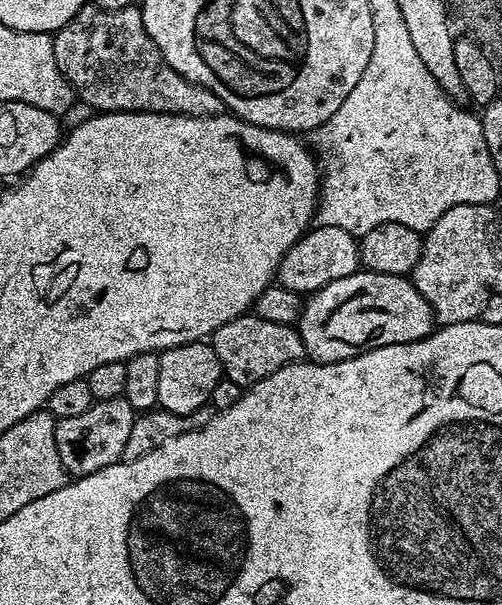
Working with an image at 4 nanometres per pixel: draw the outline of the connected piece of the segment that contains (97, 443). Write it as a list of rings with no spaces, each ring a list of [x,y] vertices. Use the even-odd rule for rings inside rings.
[[[120,396],[92,402],[88,410],[81,412],[81,416],[58,419],[55,424],[57,456],[61,456],[61,464],[68,475],[92,474],[120,461],[125,452],[125,440],[129,440],[129,432],[133,432],[136,417],[137,411]]]

